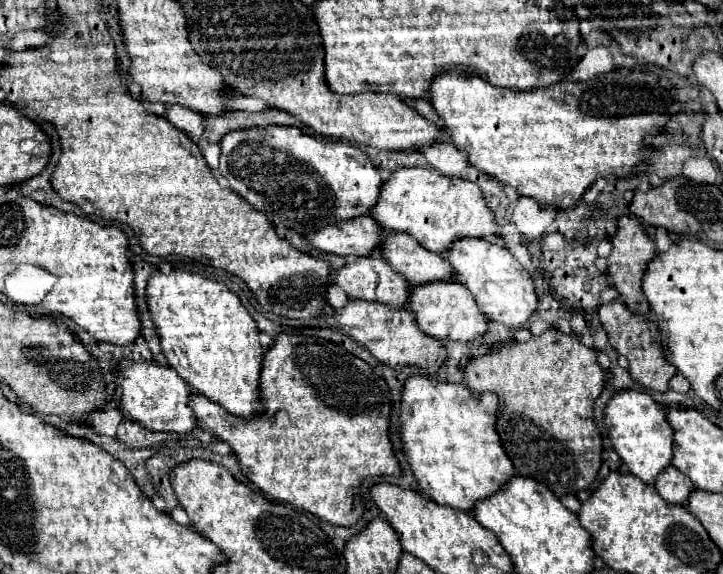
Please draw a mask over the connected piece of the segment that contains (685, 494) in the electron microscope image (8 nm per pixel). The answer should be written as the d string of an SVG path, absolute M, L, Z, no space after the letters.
M668 466L656 480L654 488L658 490L658 494L664 500L670 500L672 504L686 504L690 494L694 492L694 484L692 480L688 480L688 476L684 476L680 470L676 470L674 466Z

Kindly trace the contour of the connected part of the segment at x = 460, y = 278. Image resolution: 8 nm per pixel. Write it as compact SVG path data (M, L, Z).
M462 238L444 252L444 258L454 268L456 282L464 284L476 298L480 310L488 320L500 322L508 328L522 328L538 308L538 294L528 270L498 244L478 238Z

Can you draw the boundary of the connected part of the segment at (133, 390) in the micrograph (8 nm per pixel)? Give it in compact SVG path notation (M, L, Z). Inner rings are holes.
M122 360L120 368L116 372L114 386L122 390L122 398L118 400L120 412L128 412L132 420L136 420L140 426L158 430L158 432L178 432L186 434L196 428L196 416L192 408L188 406L190 396L194 390L178 376L174 368L158 366L152 362L130 362Z

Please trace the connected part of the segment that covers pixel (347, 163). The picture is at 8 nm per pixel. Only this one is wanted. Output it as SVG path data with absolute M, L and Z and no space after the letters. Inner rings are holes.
M268 126L236 130L224 136L220 142L220 174L228 180L228 186L238 192L256 210L264 212L270 222L282 228L292 228L302 232L312 232L316 228L336 224L340 220L350 220L366 216L370 208L376 206L380 198L380 188L384 184L380 172L372 164L366 152L346 142L328 142L314 138L294 126Z

